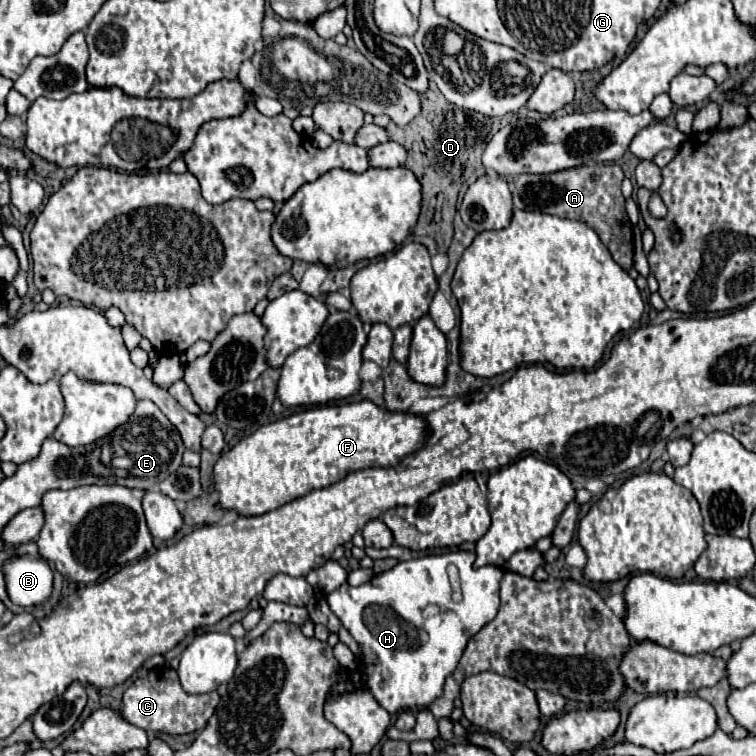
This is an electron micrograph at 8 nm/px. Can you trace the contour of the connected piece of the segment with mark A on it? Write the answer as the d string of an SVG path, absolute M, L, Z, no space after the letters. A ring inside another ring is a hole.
M592 163L578 165L572 169L564 169L550 175L524 173L514 181L514 207L524 211L540 211L548 215L556 215L560 219L576 219L584 221L590 229L596 229L602 243L610 249L612 259L628 271L632 267L632 225L624 209L624 197L620 191L624 173L618 165Z

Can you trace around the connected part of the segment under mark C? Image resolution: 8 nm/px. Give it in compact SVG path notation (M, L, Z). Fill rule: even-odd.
M160 667L160 669L152 669L146 677L138 677L126 689L120 713L126 721L146 731L168 733L168 735L188 735L188 733L204 729L218 701L220 701L218 691L204 693L204 695L188 695L182 689L176 671L170 667Z

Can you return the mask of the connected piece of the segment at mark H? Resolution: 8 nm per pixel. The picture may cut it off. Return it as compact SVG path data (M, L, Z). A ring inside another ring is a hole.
M452 551L444 555L430 555L422 559L410 559L400 561L396 567L388 569L386 573L376 575L372 581L352 587L348 583L340 585L332 593L326 595L326 601L332 609L332 613L340 619L340 623L350 631L350 635L358 641L358 645L364 649L364 669L368 673L366 689L376 697L376 701L388 711L396 713L402 709L426 709L430 703L440 697L446 677L456 669L470 637L474 637L492 617L498 613L498 585L504 577L504 571L500 567L474 567L474 553L468 551ZM454 563L460 571L460 583L462 583L462 601L454 603L450 601L450 583L446 567ZM428 603L434 603L440 607L440 613L424 619L422 611Z

